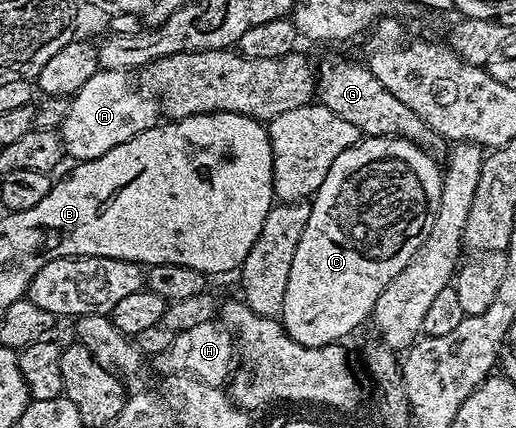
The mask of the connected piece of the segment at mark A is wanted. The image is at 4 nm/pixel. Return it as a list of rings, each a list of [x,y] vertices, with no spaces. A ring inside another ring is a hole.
[[[99,68],[91,76],[91,79],[78,90],[78,93],[70,98],[70,107],[60,127],[62,144],[65,153],[69,157],[71,154],[74,160],[78,162],[87,162],[93,158],[99,158],[104,156],[104,152],[132,140],[140,132],[159,125],[160,107],[157,101],[149,93],[143,92],[141,89],[138,91],[126,78],[129,77],[125,70],[104,70]]]

